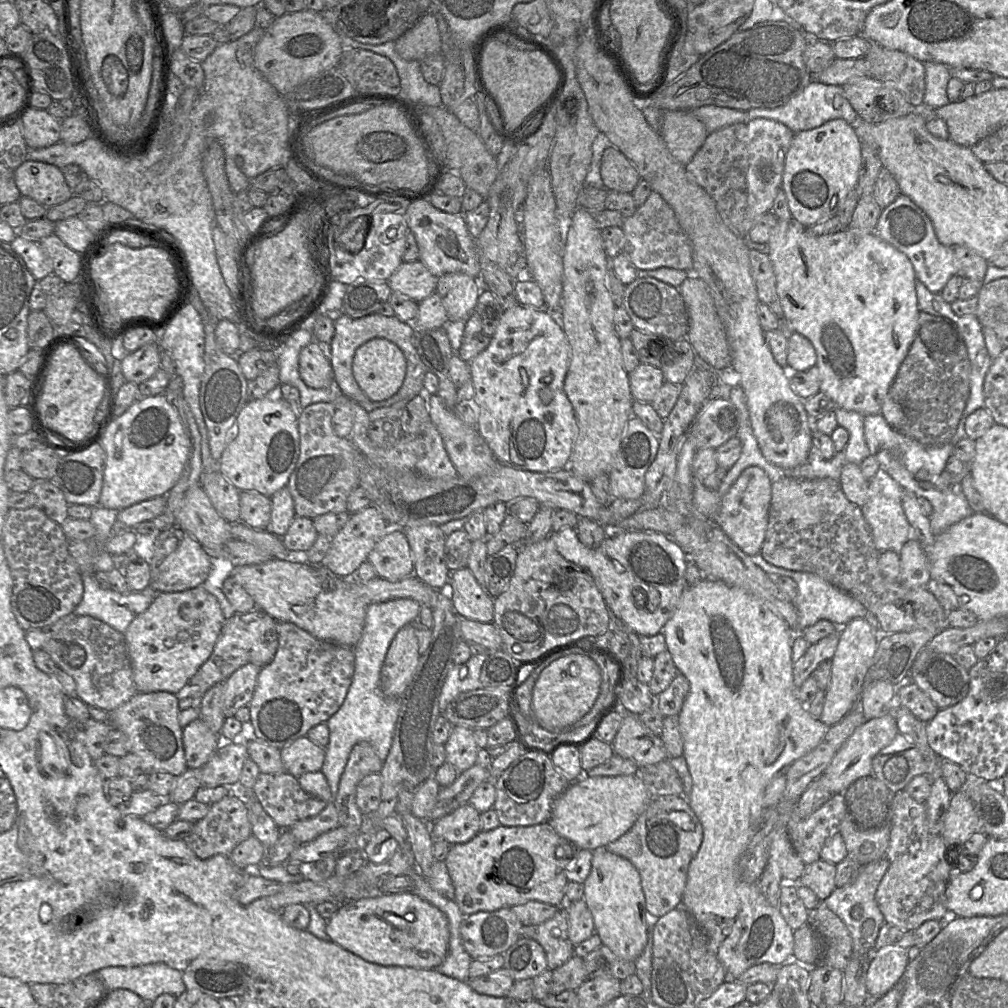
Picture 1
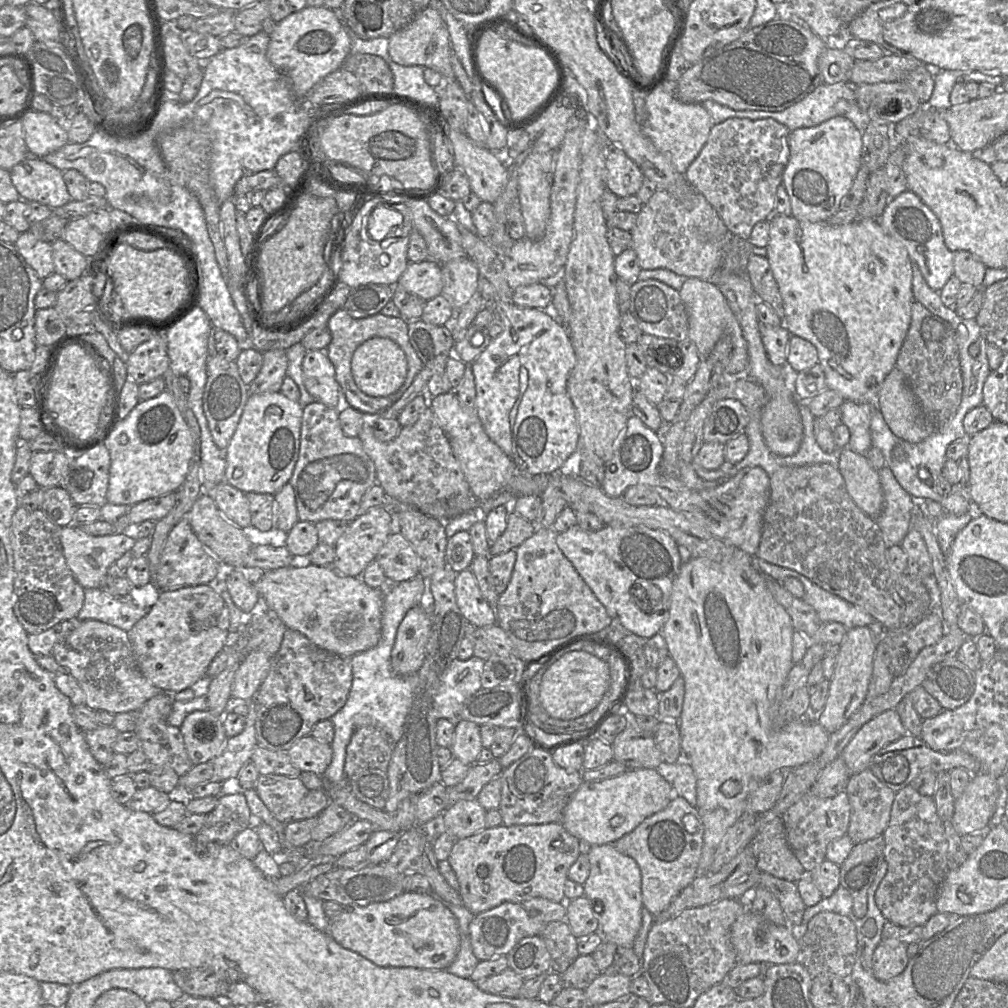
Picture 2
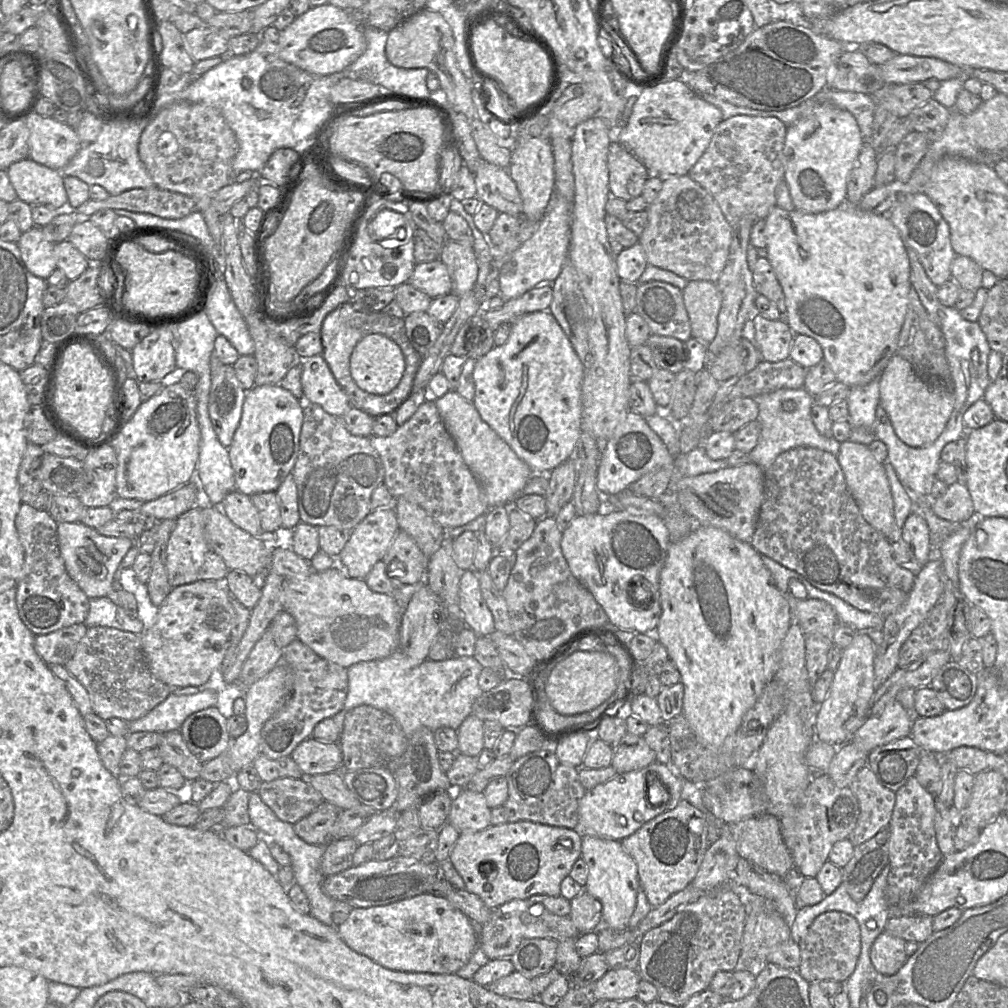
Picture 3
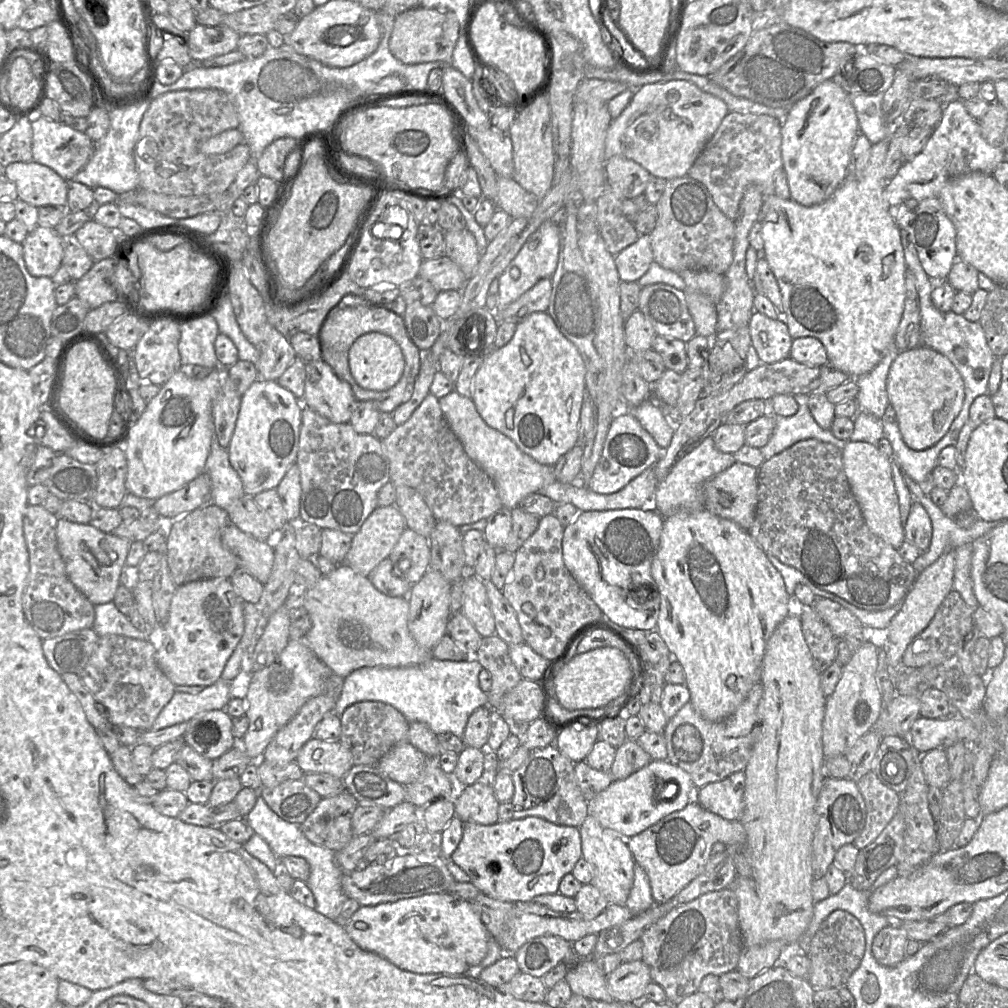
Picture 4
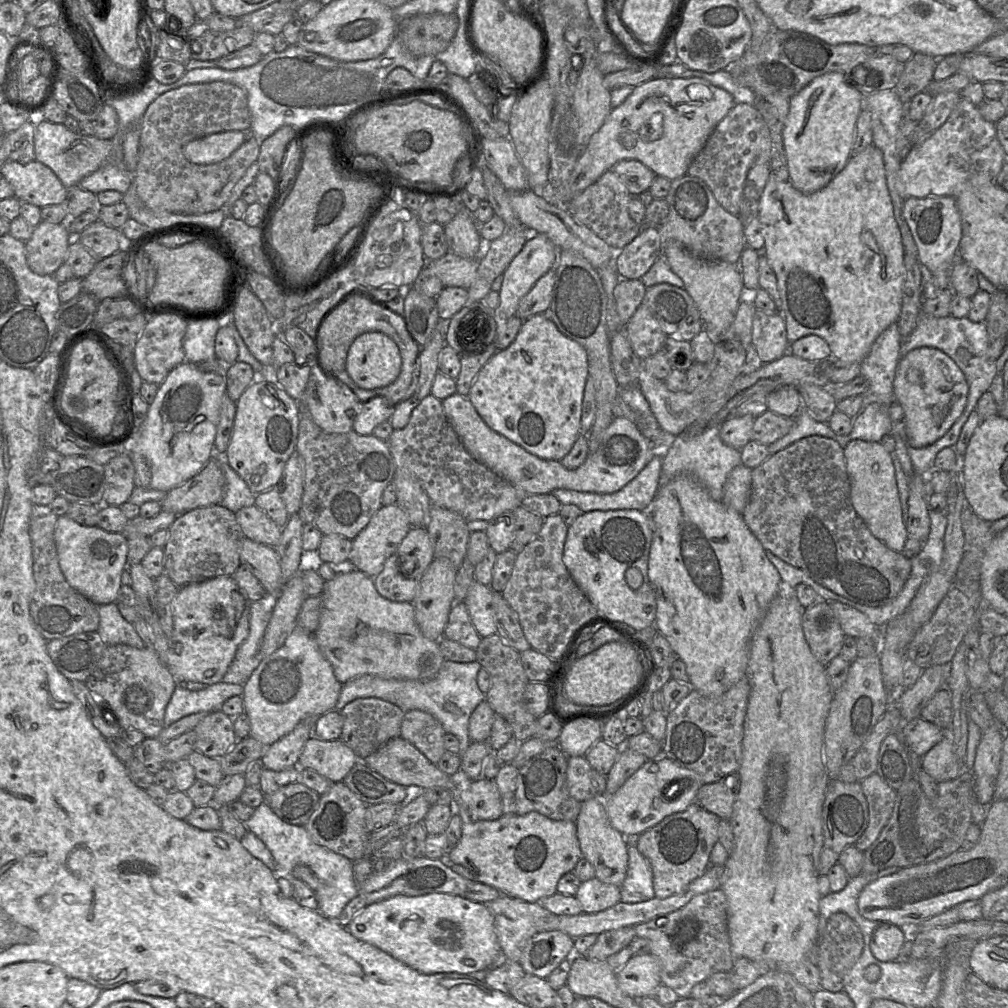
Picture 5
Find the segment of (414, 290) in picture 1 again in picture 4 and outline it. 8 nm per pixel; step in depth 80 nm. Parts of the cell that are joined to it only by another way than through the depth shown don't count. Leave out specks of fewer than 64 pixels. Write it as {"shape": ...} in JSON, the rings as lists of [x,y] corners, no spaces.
{"shape":[[[443,255],[434,259],[423,260],[418,276],[428,280],[440,292],[444,290],[461,291],[467,281],[459,266]]]}

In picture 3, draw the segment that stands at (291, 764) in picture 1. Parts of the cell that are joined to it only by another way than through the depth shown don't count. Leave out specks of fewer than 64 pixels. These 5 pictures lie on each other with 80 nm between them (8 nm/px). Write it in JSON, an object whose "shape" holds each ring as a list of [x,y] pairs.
{"shape":[[[310,737],[300,743],[290,757],[306,777],[343,769],[343,754],[338,742],[326,742]]]}

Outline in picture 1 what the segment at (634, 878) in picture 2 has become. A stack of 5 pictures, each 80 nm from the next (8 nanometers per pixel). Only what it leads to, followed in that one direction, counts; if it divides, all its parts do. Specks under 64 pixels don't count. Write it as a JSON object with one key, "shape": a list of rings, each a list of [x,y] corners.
{"shape":[[[605,847],[592,852],[591,871],[583,883],[583,899],[592,913],[595,933],[602,945],[610,948],[618,957],[635,961],[647,943],[645,896],[640,874],[628,859],[611,853]]]}

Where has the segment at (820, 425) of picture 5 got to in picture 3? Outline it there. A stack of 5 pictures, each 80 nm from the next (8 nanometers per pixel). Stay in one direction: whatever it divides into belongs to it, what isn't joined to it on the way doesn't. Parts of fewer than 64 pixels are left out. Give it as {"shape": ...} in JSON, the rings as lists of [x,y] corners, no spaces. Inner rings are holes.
{"shape":[[[782,388],[770,393],[760,394],[755,397],[746,397],[746,398],[753,398],[754,401],[757,403],[759,408],[759,414],[756,420],[761,425],[761,432],[758,443],[754,447],[754,449],[752,449],[748,453],[752,463],[759,465],[762,469],[765,470],[770,465],[772,465],[772,463],[781,453],[784,453],[790,449],[800,446],[818,448],[830,452],[835,456],[838,455],[841,443],[837,441],[834,437],[826,437],[819,433],[811,416],[811,409],[814,403],[814,397],[810,395],[804,388],[801,389]],[[787,400],[792,400],[795,402],[796,409],[793,412],[786,412],[783,410],[782,404],[784,401]]]}

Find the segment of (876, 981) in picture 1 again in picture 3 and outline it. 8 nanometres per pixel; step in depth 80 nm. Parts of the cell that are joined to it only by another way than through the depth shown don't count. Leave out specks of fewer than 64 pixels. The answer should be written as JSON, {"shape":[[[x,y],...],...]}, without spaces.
{"shape":[[[883,931],[873,942],[870,958],[874,968],[883,975],[893,975],[905,964],[906,941]]]}

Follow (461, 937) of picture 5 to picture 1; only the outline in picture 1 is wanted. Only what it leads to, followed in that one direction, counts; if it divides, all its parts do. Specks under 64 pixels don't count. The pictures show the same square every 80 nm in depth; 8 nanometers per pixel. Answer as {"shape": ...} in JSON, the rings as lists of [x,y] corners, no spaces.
{"shape":[[[414,892],[384,893],[339,904],[337,912],[327,920],[326,932],[341,947],[366,961],[384,966],[409,966],[437,969],[449,947],[449,921],[444,912]]]}

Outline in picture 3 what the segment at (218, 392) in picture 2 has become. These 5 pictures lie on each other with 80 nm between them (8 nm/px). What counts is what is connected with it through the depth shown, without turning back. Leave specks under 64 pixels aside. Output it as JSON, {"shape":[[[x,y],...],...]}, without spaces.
{"shape":[[[223,364],[211,375],[209,416],[219,442],[226,448],[230,447],[239,425],[245,396],[233,365]]]}

